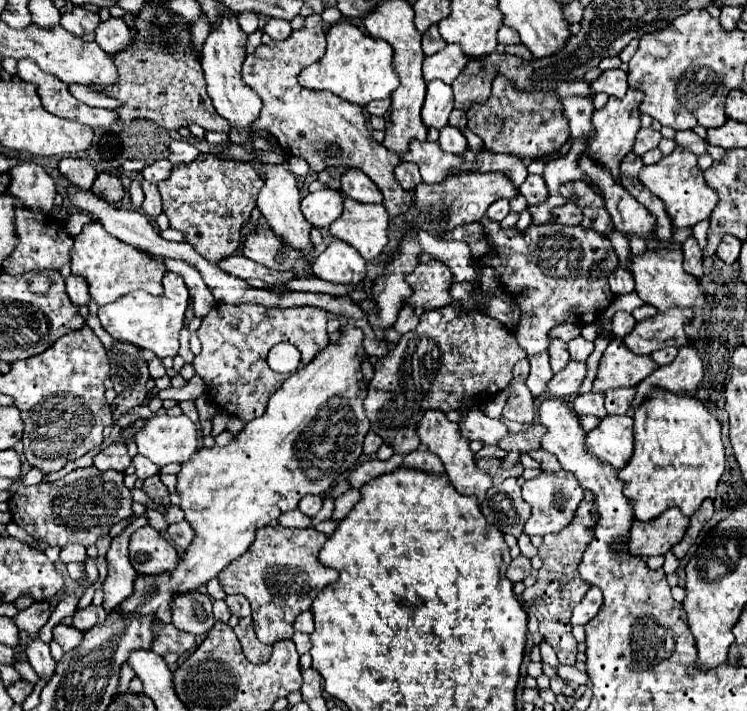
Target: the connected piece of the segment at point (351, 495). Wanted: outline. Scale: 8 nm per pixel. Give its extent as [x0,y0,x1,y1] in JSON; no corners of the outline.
[331,489,359,521]

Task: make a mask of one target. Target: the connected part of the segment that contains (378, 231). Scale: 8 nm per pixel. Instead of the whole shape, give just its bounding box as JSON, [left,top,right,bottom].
[331,197,389,261]

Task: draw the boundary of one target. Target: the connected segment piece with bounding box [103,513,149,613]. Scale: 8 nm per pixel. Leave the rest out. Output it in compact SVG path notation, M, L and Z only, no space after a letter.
M131 515L131 523L111 541L111 547L107 551L107 579L103 583L103 607L107 613L111 613L123 599L127 599L133 593L133 581L137 577L137 571L133 571L127 555L129 537L139 529L149 525L147 515Z

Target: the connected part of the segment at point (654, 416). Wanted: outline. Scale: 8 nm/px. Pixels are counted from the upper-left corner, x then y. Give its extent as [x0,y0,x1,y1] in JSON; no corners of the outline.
[619,389,725,521]

